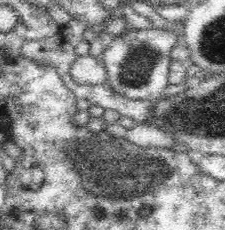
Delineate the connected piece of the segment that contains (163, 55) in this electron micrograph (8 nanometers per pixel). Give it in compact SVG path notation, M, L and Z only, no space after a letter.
M164 28L127 30L115 36L100 56L106 70L106 84L128 99L152 102L162 99L169 85L170 55L176 43L176 34Z

